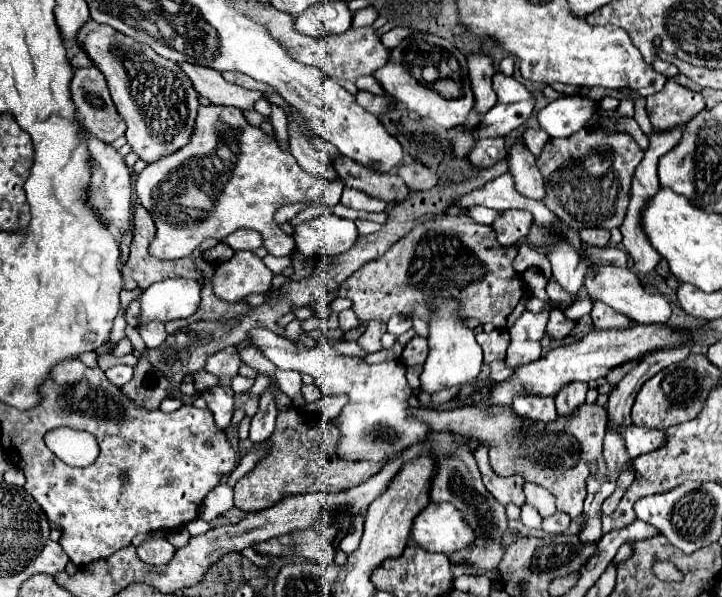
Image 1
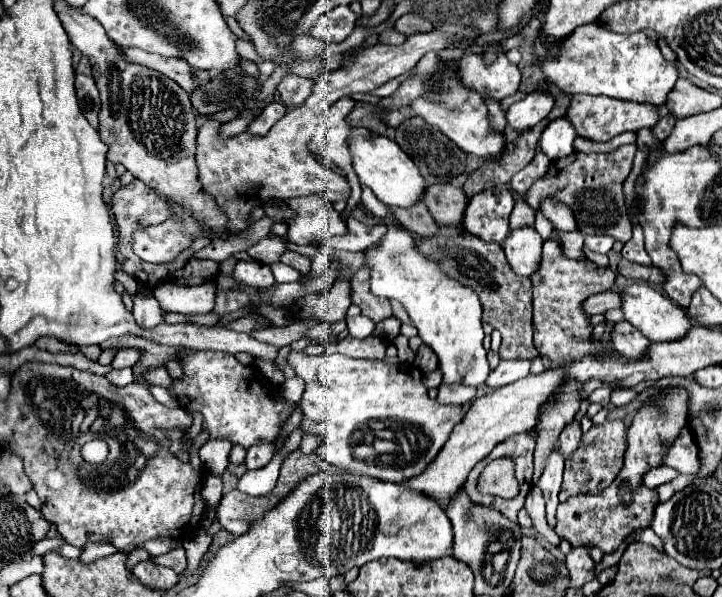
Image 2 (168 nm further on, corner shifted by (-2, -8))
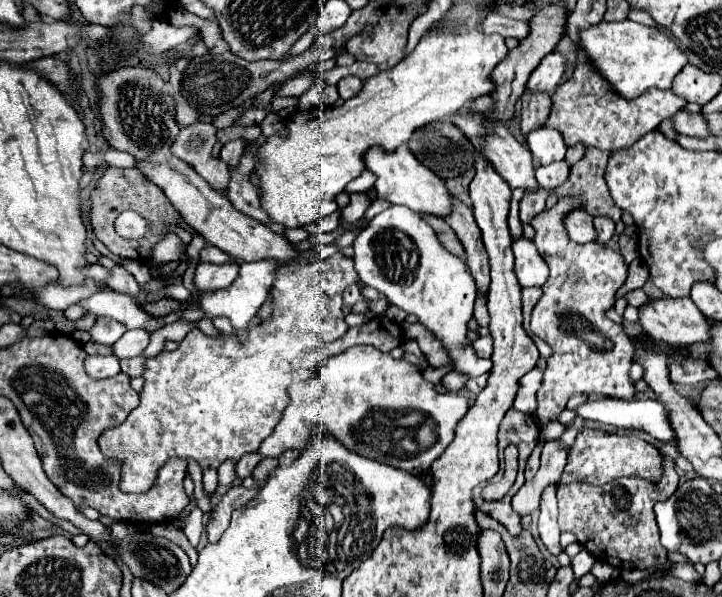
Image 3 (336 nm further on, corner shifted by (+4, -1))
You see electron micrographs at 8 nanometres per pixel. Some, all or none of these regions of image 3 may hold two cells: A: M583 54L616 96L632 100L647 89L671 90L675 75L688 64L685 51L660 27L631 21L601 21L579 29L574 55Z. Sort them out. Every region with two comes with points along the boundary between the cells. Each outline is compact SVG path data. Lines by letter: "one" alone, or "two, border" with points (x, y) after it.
A: one

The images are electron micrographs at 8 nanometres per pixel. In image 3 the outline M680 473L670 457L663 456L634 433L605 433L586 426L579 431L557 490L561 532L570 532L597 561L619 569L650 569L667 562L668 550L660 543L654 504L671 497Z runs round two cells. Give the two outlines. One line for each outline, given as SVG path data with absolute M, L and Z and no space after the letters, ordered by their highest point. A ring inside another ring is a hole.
M586 426L579 431L578 437L571 446L559 485L585 483L601 486L620 477L630 476L630 474L637 474L644 479L657 482L663 472L662 457L659 449L644 439L636 437L634 433L605 433L600 429Z
M662 457L663 472L657 482L630 474L601 486L585 483L559 485L557 490L561 532L570 532L597 561L619 569L650 569L667 562L668 550L660 543L654 504L671 497L680 482L680 473L670 457Z

